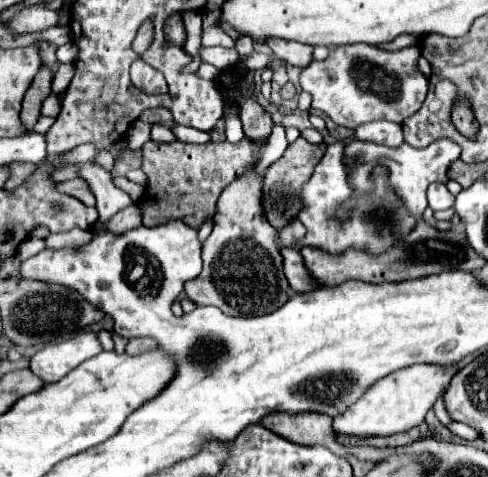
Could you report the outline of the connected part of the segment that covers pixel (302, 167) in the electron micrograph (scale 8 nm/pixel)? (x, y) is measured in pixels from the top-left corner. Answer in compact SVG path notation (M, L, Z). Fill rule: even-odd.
M298 138L296 142L288 144L284 156L266 170L266 174L264 174L266 192L264 192L262 200L264 200L266 218L276 226L276 230L280 230L282 224L286 224L286 220L296 218L298 208L302 208L302 204L298 204L298 192L300 192L302 184L310 178L310 172L312 172L314 164L322 158L324 150L326 150L326 144L310 144L304 138Z

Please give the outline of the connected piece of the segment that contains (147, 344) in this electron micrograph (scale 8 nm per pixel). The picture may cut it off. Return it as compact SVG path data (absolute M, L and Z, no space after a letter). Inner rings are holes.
M132 338L126 346L128 356L140 356L150 350L156 350L156 340L150 340L150 338Z

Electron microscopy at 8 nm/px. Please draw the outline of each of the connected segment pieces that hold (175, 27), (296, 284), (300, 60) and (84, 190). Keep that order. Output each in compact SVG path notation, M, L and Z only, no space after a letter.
M176 14L169 17L164 23L165 40L181 48L186 42L186 31L183 24L182 15Z
M282 248L282 256L284 256L284 272L294 292L312 292L318 288L318 282L306 270L306 264L300 252Z
M268 40L266 42L276 58L294 64L294 66L308 66L312 62L312 48L306 44L290 42L290 40Z
M82 178L66 180L66 182L62 182L62 184L58 186L58 190L60 190L60 192L66 192L66 194L70 194L70 196L74 196L74 198L78 198L78 200L84 202L86 206L94 206L94 204L96 204L96 198L94 198L90 186L88 186L86 180L82 180Z

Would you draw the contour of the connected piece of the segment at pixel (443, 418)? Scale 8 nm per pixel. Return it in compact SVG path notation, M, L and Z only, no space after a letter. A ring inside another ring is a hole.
M444 392L440 394L438 402L434 404L434 412L438 420L440 418L439 421L444 424L444 426L450 426L450 424L452 424L452 420L448 418L448 412L446 412L446 408L444 408Z

